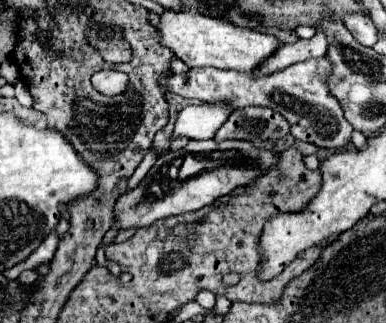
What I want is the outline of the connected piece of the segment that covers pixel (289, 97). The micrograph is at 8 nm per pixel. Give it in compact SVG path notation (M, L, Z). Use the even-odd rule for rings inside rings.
M326 58L298 62L268 78L252 78L250 74L222 72L216 68L190 68L186 74L166 76L164 86L182 98L202 102L228 102L234 110L244 106L268 106L288 120L290 134L294 138L322 148L344 148L352 138L352 126L344 118L342 106L336 102L336 98L330 96L326 84L328 72L330 62Z

